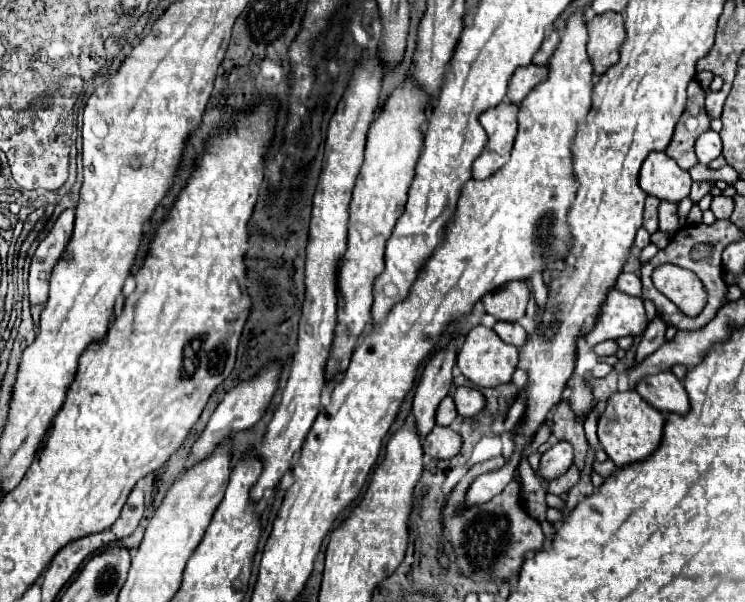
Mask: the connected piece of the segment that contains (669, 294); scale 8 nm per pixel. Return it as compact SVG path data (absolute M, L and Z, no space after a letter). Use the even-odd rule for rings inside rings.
M663 265L655 269L653 283L687 317L697 317L707 303L707 293L693 271L675 265Z

